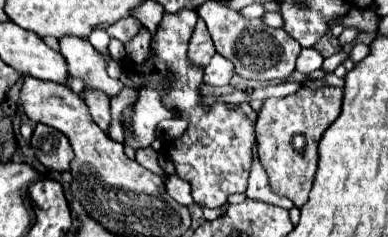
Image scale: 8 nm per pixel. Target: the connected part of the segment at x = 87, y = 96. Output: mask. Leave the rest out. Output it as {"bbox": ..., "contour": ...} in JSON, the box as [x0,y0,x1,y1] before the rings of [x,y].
{"bbox":[79,88,111,132],"contour":[[[83,88],[83,92],[79,96],[83,96],[83,102],[87,104],[95,124],[107,132],[109,118],[111,118],[111,114],[109,114],[109,96],[105,92],[91,90],[91,88]]]}

